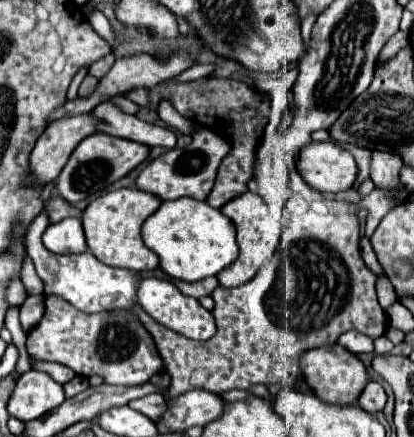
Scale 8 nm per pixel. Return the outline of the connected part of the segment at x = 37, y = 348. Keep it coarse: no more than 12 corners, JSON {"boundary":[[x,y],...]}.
{"boundary":[[60,296],[28,334],[36,360],[140,386],[164,370],[134,310]]}

